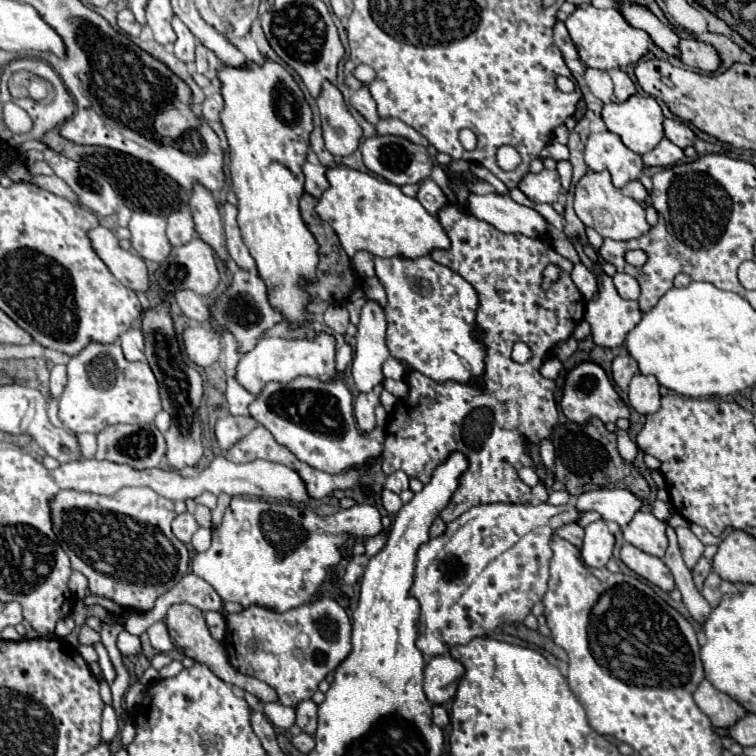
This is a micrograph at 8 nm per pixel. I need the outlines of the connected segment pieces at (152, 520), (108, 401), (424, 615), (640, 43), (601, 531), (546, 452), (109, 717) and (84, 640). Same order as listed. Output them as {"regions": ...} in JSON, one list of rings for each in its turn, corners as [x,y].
{"regions":[[[[122,488],[112,496],[66,490],[52,500],[52,528],[72,562],[72,570],[82,572],[88,578],[92,594],[134,612],[150,612],[156,598],[174,588],[190,568],[188,548],[170,530],[174,516],[174,502],[150,488]]],[[[120,342],[88,344],[68,362],[68,384],[58,404],[58,416],[74,434],[98,434],[112,424],[152,422],[162,410],[158,382],[148,362],[130,362],[124,358]]],[[[536,502],[536,504],[478,504],[474,508],[470,508],[468,512],[464,512],[462,516],[458,516],[454,522],[448,524],[446,532],[438,538],[430,538],[426,544],[420,546],[418,550],[418,558],[416,558],[416,576],[414,576],[414,584],[410,590],[410,596],[414,596],[420,602],[420,618],[418,618],[418,640],[416,646],[428,654],[428,656],[440,656],[440,654],[448,654],[452,646],[456,644],[468,644],[472,638],[478,636],[486,636],[488,632],[496,630],[498,626],[504,624],[516,624],[516,622],[524,622],[524,618],[530,614],[532,606],[536,602],[542,600],[542,596],[546,594],[548,588],[548,562],[552,558],[552,552],[548,552],[548,538],[562,526],[578,522],[580,518],[580,510],[574,506],[574,502],[568,502],[564,506],[552,506],[548,502]]],[[[592,4],[578,6],[566,20],[566,28],[570,32],[570,38],[580,54],[580,60],[590,68],[600,70],[612,70],[612,68],[624,68],[628,64],[638,62],[650,46],[650,36],[644,30],[638,30],[626,22],[626,18],[614,10],[600,10]]],[[[604,520],[592,522],[586,526],[584,544],[580,548],[582,560],[590,568],[604,568],[608,564],[608,560],[612,558],[614,544],[616,544],[614,534],[608,530],[606,522]]],[[[546,438],[540,442],[540,456],[542,456],[542,462],[544,462],[546,468],[552,468],[554,466],[554,446]]],[[[106,706],[104,714],[102,714],[102,732],[100,732],[102,744],[112,742],[116,738],[116,734],[118,734],[118,716],[112,710],[112,706]]],[[[82,626],[82,630],[80,630],[80,636],[78,636],[78,640],[80,640],[80,644],[92,646],[92,644],[100,642],[100,634],[98,634],[98,632],[94,632],[94,630],[90,628],[90,626]]]]}

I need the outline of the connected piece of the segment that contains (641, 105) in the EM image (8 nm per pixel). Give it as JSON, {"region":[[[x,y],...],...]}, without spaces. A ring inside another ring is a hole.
{"region":[[[634,94],[626,102],[620,102],[620,104],[610,102],[602,110],[602,118],[604,118],[608,130],[618,134],[622,138],[624,146],[630,148],[632,152],[640,154],[640,156],[644,156],[650,150],[654,150],[656,144],[664,138],[664,114],[662,114],[660,104],[652,96]]]}

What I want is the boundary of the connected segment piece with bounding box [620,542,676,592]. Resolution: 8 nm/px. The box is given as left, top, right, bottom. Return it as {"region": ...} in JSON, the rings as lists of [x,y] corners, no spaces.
{"region":[[[624,542],[622,546],[622,552],[620,552],[620,558],[622,562],[634,570],[638,576],[642,576],[644,580],[656,584],[658,588],[662,588],[664,592],[672,592],[676,588],[674,580],[672,580],[672,574],[668,572],[668,566],[656,558],[656,556],[650,556],[642,550],[638,550],[636,546]]]}

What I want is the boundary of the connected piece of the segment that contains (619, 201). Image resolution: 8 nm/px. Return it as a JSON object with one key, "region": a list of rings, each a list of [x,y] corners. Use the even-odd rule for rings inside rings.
{"region":[[[588,170],[580,178],[580,182],[576,184],[576,190],[574,190],[574,210],[576,210],[576,216],[584,222],[584,226],[594,228],[602,238],[630,240],[630,238],[642,236],[650,228],[644,218],[644,208],[636,200],[624,196],[612,184],[608,170],[602,170],[602,172]]]}

